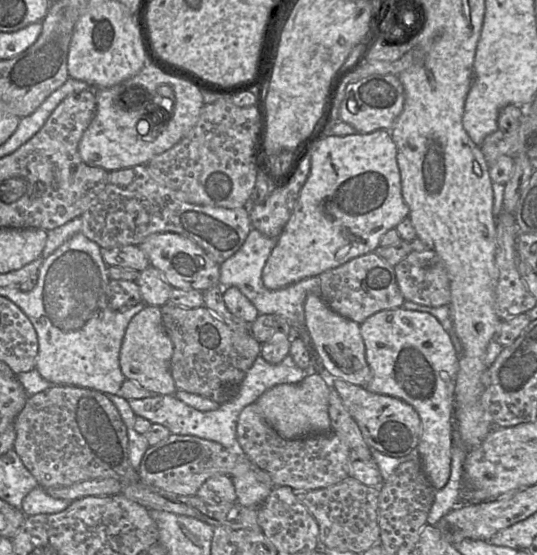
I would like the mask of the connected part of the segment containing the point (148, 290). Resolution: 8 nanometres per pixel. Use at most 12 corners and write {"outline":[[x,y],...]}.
{"outline":[[150,265],[136,280],[146,305],[161,307],[172,291],[161,271]]}

